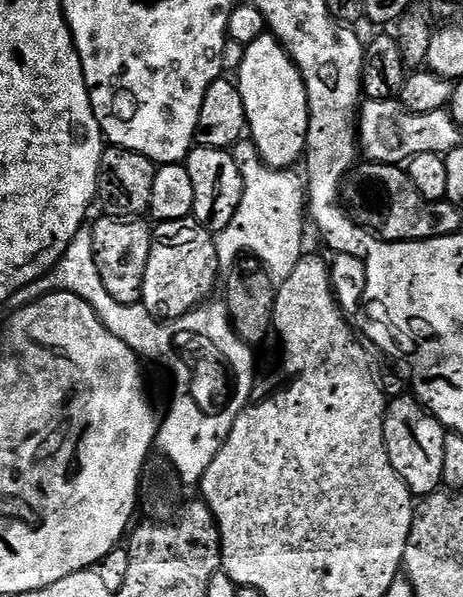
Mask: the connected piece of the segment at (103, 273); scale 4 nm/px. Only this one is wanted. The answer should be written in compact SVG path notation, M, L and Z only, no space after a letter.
M125 215L105 216L109 217L101 217L91 225L99 279L103 279L105 293L111 295L115 303L137 305L143 291L143 275L147 275L147 259L151 259L153 229L145 219L130 219Z

